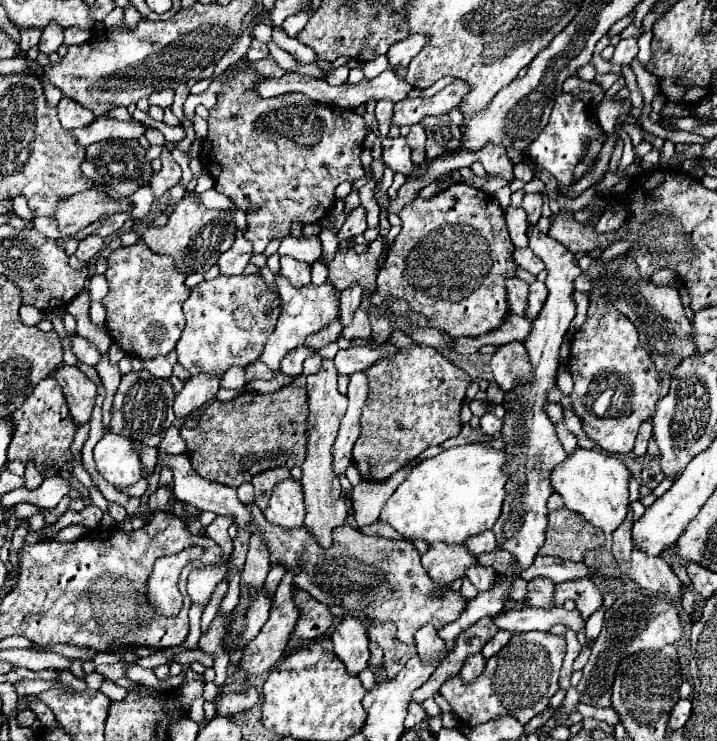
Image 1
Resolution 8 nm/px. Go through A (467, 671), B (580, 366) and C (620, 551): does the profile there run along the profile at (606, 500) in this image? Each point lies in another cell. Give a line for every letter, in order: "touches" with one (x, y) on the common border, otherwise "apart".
A: apart
B: touches (605, 451)
C: touches (617, 528)

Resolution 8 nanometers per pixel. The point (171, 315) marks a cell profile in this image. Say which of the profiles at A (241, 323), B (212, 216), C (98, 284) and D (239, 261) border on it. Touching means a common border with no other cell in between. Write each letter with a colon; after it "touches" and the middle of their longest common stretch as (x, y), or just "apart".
A: touches (184, 319)
B: touches (164, 254)
C: touches (107, 285)
D: apart

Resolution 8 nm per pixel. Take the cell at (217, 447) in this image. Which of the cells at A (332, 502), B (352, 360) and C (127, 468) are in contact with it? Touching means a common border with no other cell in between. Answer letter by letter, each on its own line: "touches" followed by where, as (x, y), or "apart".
A: touches (305, 420)
B: apart
C: apart

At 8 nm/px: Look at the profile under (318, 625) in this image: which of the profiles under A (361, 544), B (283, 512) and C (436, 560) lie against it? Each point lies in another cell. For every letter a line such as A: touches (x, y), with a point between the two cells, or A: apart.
A: touches (311, 596)
B: apart
C: apart

